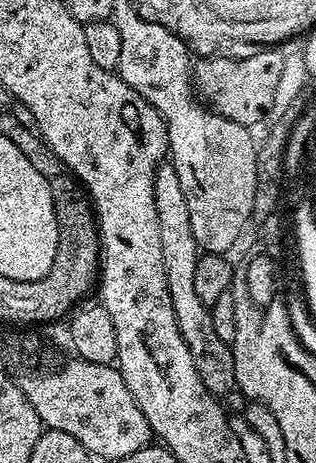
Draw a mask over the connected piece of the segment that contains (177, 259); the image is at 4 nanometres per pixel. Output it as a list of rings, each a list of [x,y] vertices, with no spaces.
[[[169,161],[160,163],[157,173],[153,177],[153,205],[157,209],[157,230],[161,232],[161,261],[165,265],[165,281],[169,289],[169,297],[173,301],[177,329],[181,333],[181,337],[185,337],[185,345],[189,345],[193,365],[197,365],[197,377],[201,377],[201,385],[205,385],[205,389],[209,389],[211,395],[224,397],[223,395],[236,390],[232,344],[221,341],[221,337],[217,337],[217,332],[213,330],[211,309],[205,305],[205,301],[201,301],[201,297],[197,297],[197,261],[201,249],[193,237],[193,225],[189,225],[189,205],[186,203],[185,193],[181,189],[181,180],[177,178],[177,169]]]

